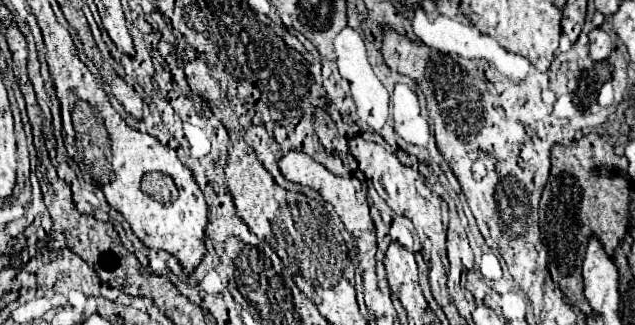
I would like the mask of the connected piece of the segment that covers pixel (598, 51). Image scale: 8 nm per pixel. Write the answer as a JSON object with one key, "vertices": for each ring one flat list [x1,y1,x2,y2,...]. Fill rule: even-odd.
{"vertices":[[599,27,589,33,589,39,591,39,589,57,591,57,593,61,603,61,603,59,607,59,609,53,615,49,611,37,609,37,603,29,599,29]]}

